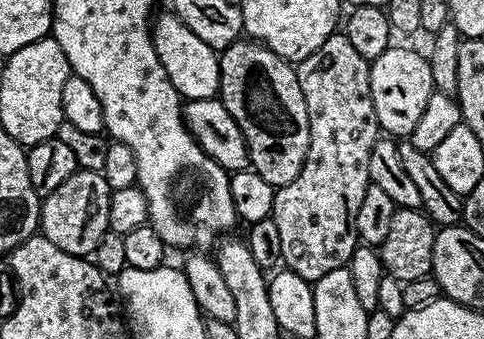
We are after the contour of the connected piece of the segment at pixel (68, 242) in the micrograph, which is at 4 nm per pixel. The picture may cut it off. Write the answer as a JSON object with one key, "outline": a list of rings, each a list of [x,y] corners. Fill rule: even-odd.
{"outline":[[[79,169],[57,191],[50,193],[48,197],[42,198],[41,208],[39,210],[39,229],[42,236],[49,239],[49,243],[57,243],[61,251],[72,253],[75,257],[87,257],[94,254],[97,243],[109,232],[107,224],[109,223],[109,199],[111,198],[111,188],[109,183],[105,183],[102,173],[94,173],[88,169]]]}

